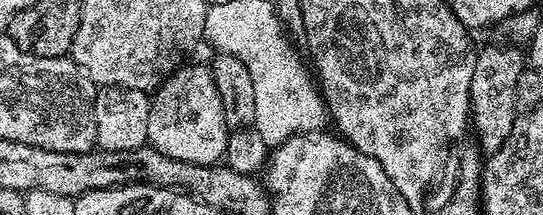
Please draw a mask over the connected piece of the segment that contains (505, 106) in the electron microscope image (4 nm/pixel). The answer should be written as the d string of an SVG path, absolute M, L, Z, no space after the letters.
M509 43L492 44L477 53L475 71L471 75L471 87L469 88L471 129L477 132L478 143L476 144L480 152L485 155L499 151L507 135L511 135L511 127L519 116L515 103L515 83L519 83L519 75L527 68L526 54L520 48Z

